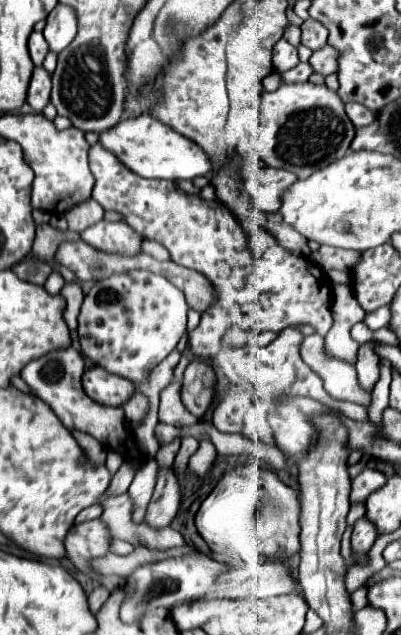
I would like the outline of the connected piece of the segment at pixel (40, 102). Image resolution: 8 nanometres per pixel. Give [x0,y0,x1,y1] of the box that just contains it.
[27,66,51,112]

